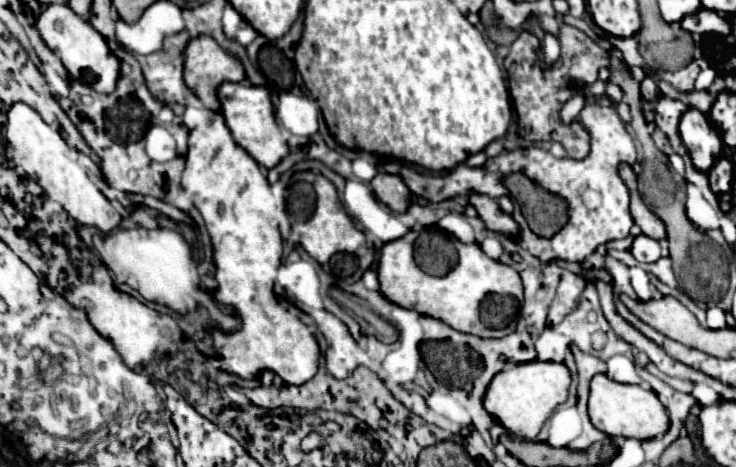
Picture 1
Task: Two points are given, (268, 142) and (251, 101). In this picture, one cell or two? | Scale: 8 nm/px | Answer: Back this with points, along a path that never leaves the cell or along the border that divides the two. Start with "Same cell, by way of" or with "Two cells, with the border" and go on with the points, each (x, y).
Same cell, by way of (255, 122)

